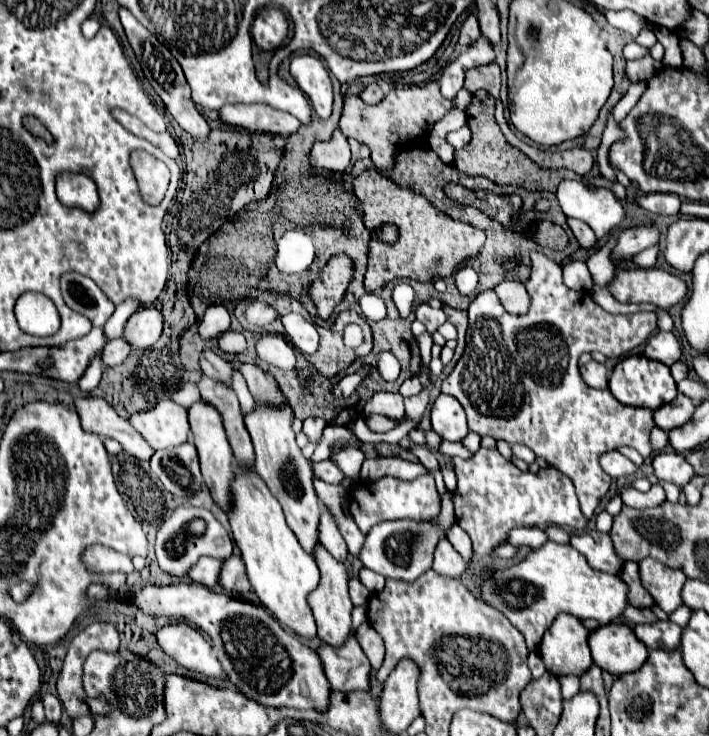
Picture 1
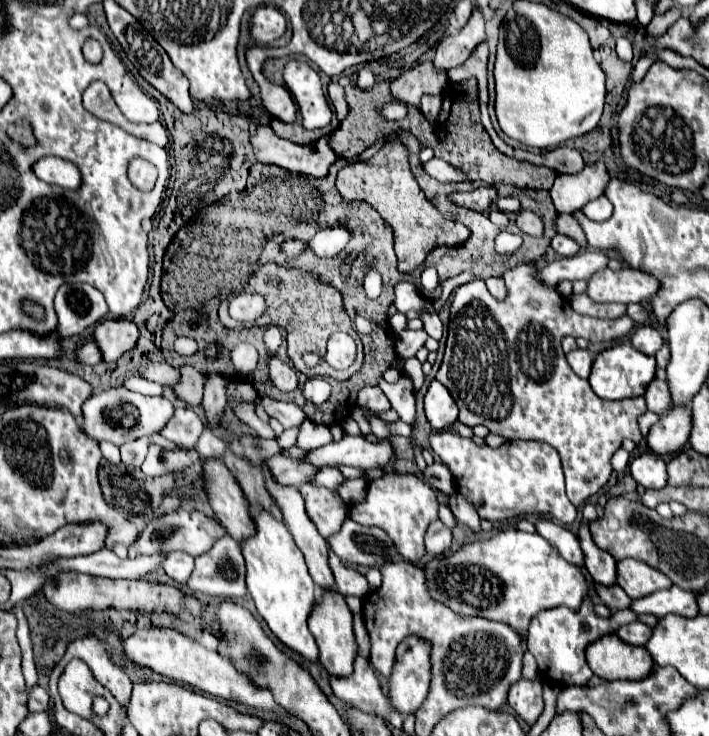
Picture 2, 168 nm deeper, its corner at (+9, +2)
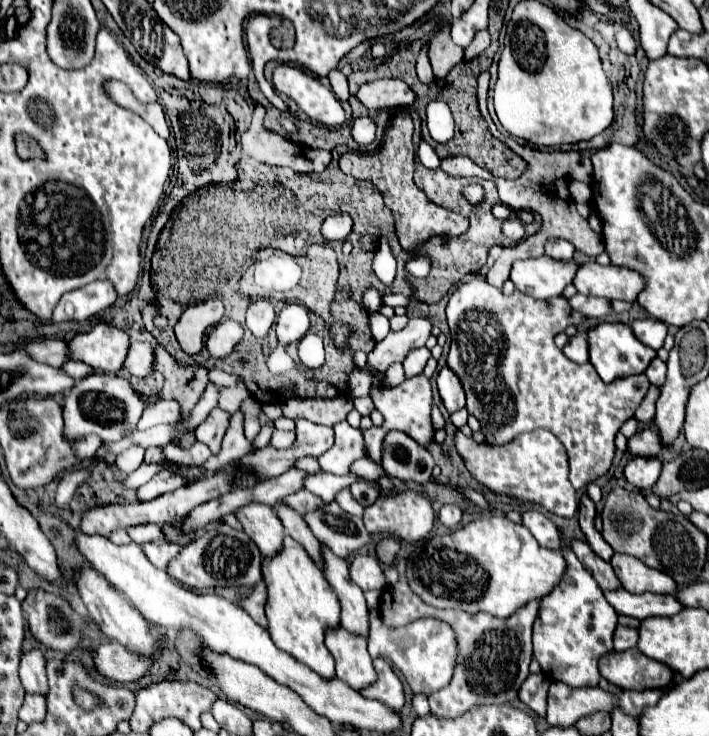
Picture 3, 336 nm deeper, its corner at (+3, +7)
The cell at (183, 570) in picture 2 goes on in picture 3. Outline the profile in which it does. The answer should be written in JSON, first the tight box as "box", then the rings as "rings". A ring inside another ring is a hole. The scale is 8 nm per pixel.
{"box":[140,540,180,570],"rings":[[[164,540],[146,542],[146,544],[142,544],[140,548],[144,550],[146,558],[148,558],[154,566],[158,566],[158,568],[162,568],[162,570],[166,570],[168,558],[174,558],[174,556],[180,552],[180,548],[178,548],[176,544],[170,544],[170,542],[166,544]]]}

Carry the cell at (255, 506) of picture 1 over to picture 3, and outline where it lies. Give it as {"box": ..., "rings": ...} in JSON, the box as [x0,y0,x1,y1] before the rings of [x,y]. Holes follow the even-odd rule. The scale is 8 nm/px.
{"box":[262,538,340,678],"rings":[[[284,538],[284,548],[274,556],[262,562],[264,580],[268,584],[268,602],[266,616],[270,622],[270,636],[274,644],[294,656],[296,660],[310,666],[322,678],[334,678],[334,658],[324,646],[326,630],[340,626],[340,602],[334,588],[324,578],[320,566],[300,550],[292,542],[292,538]]]}

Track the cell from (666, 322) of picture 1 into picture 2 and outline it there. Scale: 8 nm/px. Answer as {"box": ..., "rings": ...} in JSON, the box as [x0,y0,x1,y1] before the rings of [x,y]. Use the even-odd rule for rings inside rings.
{"box":[628,303,650,325],"rings":[[[640,303],[628,305],[628,313],[632,315],[632,319],[634,319],[638,325],[650,325],[650,313],[648,313]]]}

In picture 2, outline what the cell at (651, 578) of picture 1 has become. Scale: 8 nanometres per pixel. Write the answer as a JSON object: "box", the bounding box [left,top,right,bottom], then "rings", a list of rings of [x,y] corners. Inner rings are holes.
{"box":[618,559,672,599],"rings":[[[622,559],[618,561],[618,585],[630,599],[642,599],[658,589],[668,589],[672,581],[644,561]]]}

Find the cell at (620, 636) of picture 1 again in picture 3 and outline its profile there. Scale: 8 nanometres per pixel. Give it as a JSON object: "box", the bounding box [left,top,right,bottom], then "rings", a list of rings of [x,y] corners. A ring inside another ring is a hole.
{"box":[600,650,674,690],"rings":[[[616,650],[608,652],[608,656],[604,654],[604,658],[600,658],[600,674],[624,690],[664,690],[674,680],[668,666],[644,656],[640,658],[638,650],[630,650],[630,654],[620,654]]]}

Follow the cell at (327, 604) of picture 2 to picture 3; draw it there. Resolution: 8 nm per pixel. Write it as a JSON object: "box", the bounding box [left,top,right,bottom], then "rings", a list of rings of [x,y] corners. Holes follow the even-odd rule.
{"box":[326,628,376,690],"rings":[[[344,628],[328,630],[326,648],[336,660],[336,678],[348,682],[354,690],[364,690],[376,682],[372,658],[366,650],[366,638],[356,638]]]}

